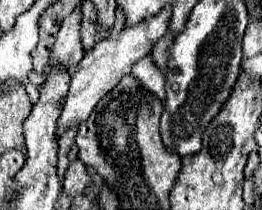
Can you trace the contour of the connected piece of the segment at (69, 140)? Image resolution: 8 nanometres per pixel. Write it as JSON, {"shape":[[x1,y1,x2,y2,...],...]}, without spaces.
{"shape":[[76,127,74,131,66,131,66,135,62,135,62,139,58,141,60,149,58,149,58,179,64,179,64,173,68,169,68,165,78,159,78,147,74,143,74,135,76,135]]}

